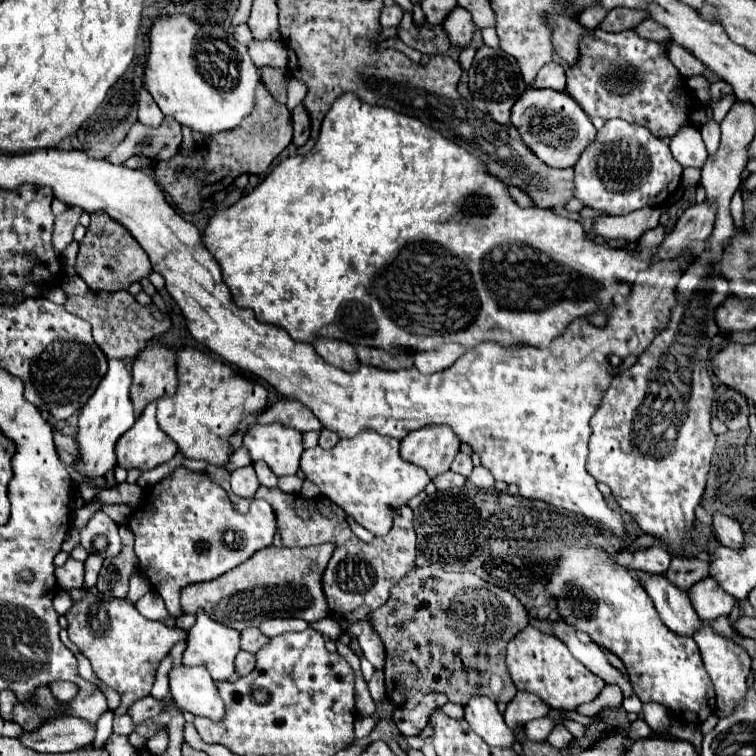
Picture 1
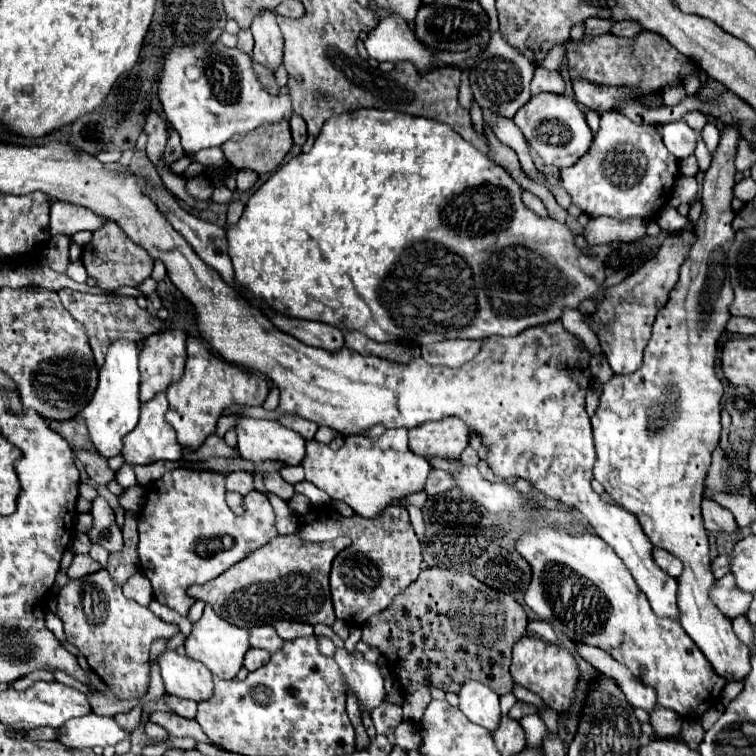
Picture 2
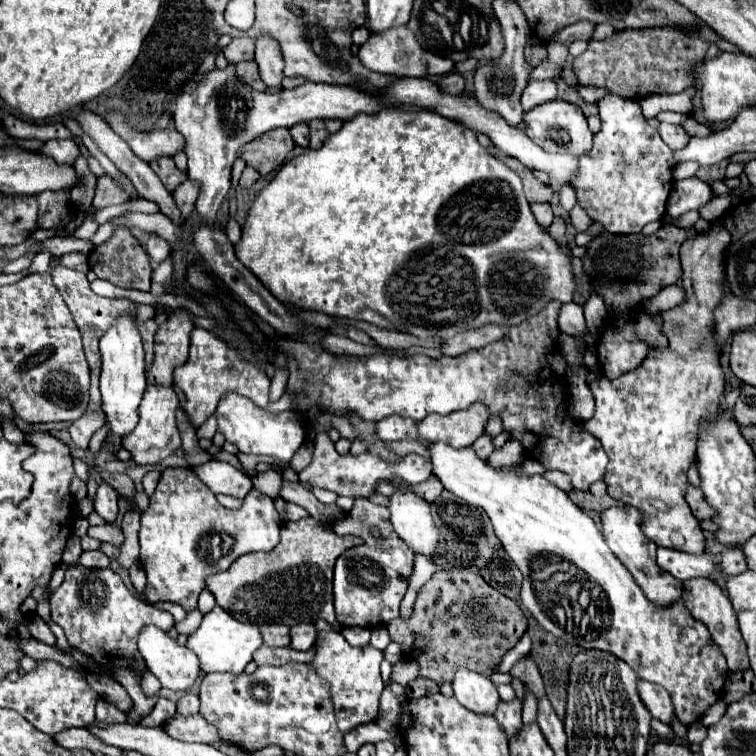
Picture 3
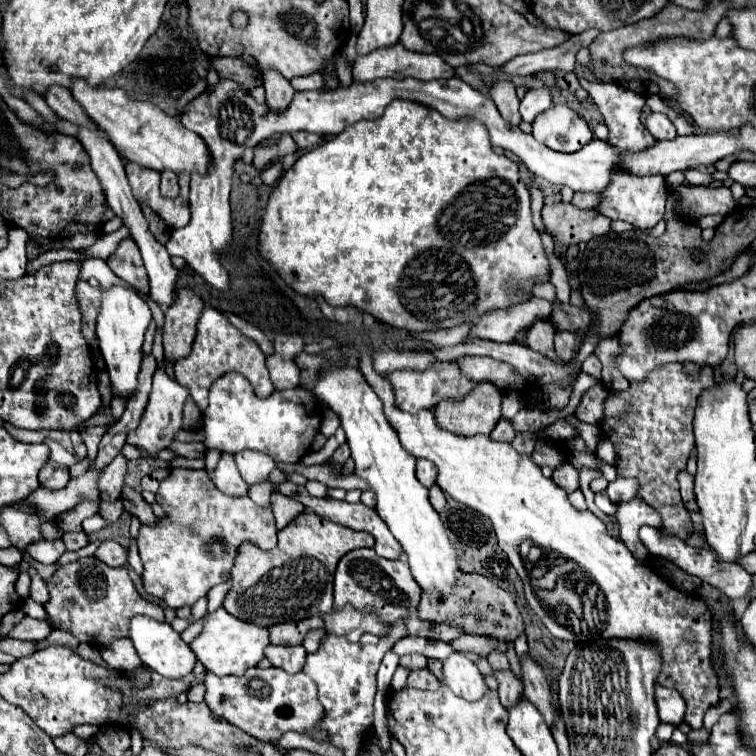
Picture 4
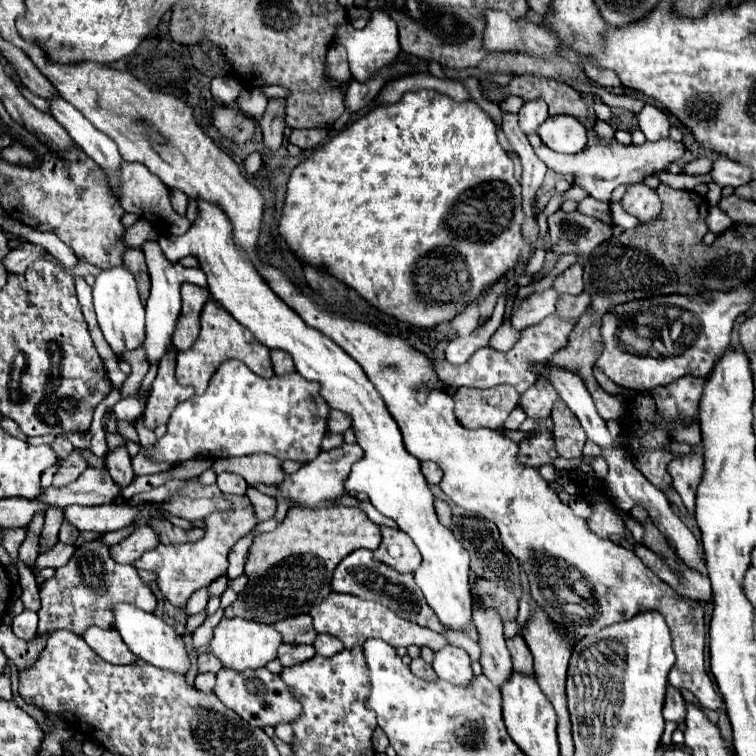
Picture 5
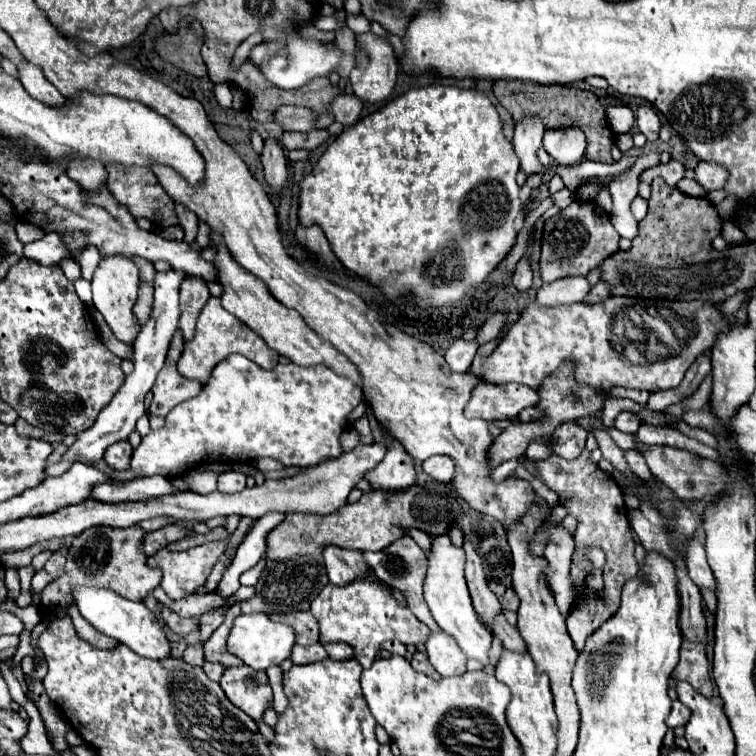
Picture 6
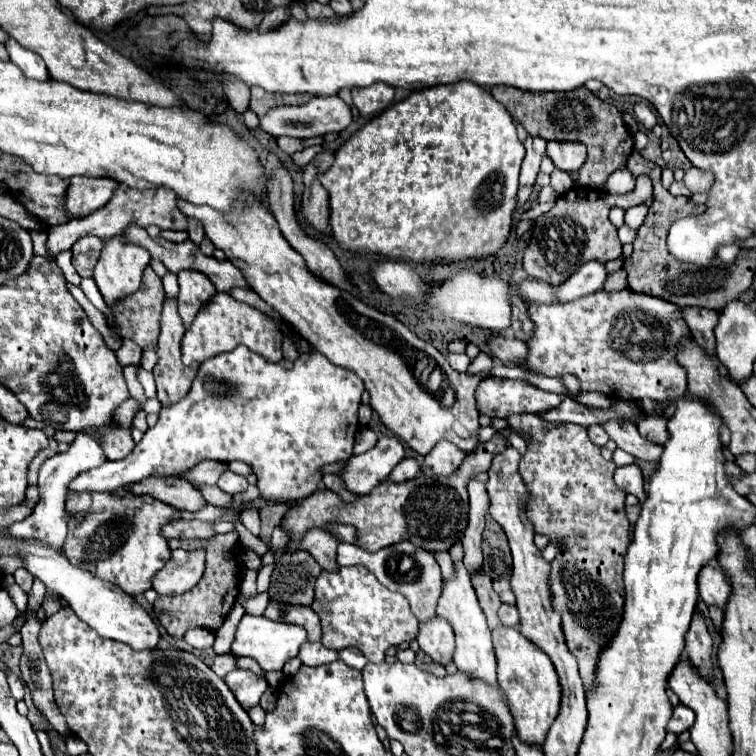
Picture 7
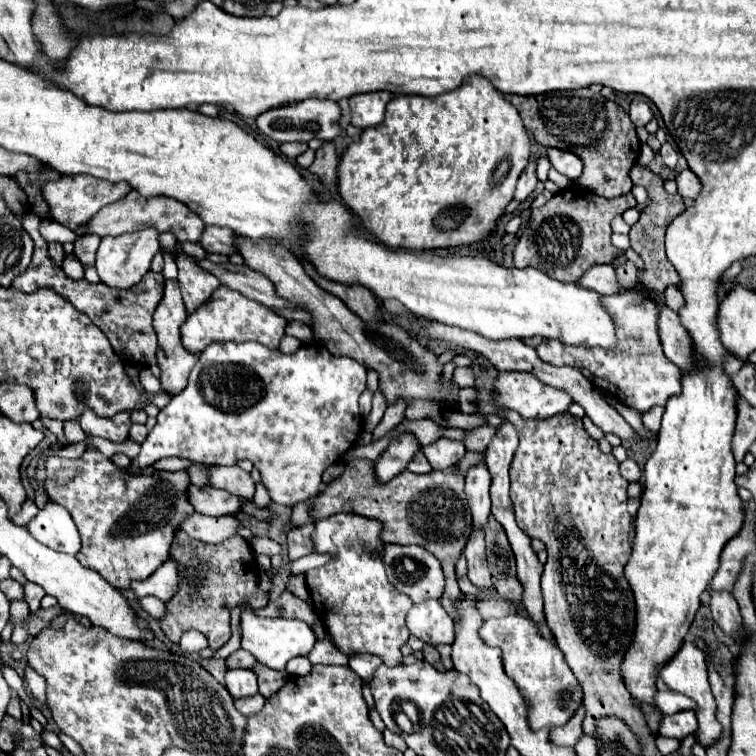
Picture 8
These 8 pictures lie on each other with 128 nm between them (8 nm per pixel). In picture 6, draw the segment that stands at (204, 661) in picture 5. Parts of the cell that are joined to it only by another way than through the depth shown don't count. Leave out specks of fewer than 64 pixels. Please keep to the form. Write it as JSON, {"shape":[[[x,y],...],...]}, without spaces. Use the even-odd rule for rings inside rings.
{"shape":[[[426,482],[418,484],[410,490],[392,494],[390,498],[382,498],[382,492],[366,492],[354,506],[342,506],[340,510],[328,516],[312,516],[312,514],[286,514],[286,520],[278,524],[266,536],[266,568],[256,584],[256,594],[250,600],[244,600],[232,606],[226,616],[224,624],[212,634],[212,638],[204,644],[204,660],[218,662],[222,666],[238,666],[240,660],[224,650],[226,634],[232,628],[232,618],[236,614],[288,614],[308,610],[310,602],[320,594],[322,586],[328,584],[324,580],[324,566],[322,566],[322,550],[326,546],[340,546],[346,550],[382,550],[400,536],[404,536],[404,528],[418,528],[430,536],[446,534],[448,526],[460,514],[460,502],[454,496],[450,484],[440,482]]]}

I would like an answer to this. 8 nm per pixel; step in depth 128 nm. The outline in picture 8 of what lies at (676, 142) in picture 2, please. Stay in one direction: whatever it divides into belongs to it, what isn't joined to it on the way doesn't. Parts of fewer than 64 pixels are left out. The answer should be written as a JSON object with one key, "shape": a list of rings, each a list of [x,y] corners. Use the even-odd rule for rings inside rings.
{"shape":[[[632,100],[632,104],[630,104],[630,120],[636,126],[646,126],[652,120],[652,110],[650,110],[648,102]]]}

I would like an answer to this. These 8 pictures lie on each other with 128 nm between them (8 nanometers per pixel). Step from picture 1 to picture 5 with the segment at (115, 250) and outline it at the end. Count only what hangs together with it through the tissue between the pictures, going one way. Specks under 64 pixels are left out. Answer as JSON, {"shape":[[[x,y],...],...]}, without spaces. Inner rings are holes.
{"shape":[[[128,248],[124,252],[124,258],[122,258],[124,266],[134,274],[136,282],[138,282],[138,292],[140,292],[140,298],[142,302],[148,298],[150,294],[150,276],[148,276],[148,268],[144,264],[144,254],[142,250],[138,248]]]}

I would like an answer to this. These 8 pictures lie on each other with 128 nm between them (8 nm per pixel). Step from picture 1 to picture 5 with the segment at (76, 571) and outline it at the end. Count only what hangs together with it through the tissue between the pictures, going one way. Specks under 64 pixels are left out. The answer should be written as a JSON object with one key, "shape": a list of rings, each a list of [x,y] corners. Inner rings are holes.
{"shape":[[[140,522],[128,538],[110,546],[110,556],[118,564],[134,564],[148,548],[154,548],[156,544],[158,544],[156,532],[152,532],[152,528]]]}

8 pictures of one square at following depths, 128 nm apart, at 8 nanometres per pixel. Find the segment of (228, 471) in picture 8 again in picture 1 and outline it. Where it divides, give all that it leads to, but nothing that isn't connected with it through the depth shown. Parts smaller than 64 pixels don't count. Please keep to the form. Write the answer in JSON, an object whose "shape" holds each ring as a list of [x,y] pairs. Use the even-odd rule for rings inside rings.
{"shape":[[[244,466],[232,472],[232,492],[240,498],[254,498],[258,490],[258,478],[252,466]]]}

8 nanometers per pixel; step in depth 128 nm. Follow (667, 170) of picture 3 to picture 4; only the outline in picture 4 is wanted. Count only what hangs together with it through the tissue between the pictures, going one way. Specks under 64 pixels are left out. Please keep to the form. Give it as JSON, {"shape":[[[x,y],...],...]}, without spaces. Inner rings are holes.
{"shape":[[[580,80],[582,88],[588,90],[590,98],[594,100],[594,104],[598,106],[598,110],[604,116],[604,124],[608,126],[610,134],[606,138],[606,142],[616,148],[618,152],[642,152],[650,146],[656,144],[654,136],[648,132],[648,128],[642,124],[640,116],[642,116],[642,108],[646,106],[646,98],[628,90],[628,88],[620,88],[618,84],[600,84],[600,82],[590,82],[590,80]],[[612,172],[610,184],[600,192],[600,204],[596,212],[608,216],[610,220],[624,220],[638,228],[652,228],[664,218],[664,206],[668,198],[668,186],[664,176],[636,176],[630,172]]]}

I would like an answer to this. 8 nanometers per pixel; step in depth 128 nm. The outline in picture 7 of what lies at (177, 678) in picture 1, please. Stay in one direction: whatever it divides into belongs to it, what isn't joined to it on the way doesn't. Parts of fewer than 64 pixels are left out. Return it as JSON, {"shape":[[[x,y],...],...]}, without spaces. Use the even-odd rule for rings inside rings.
{"shape":[[[16,540],[16,544],[24,552],[22,558],[24,558],[26,570],[32,576],[38,576],[52,592],[62,596],[70,604],[70,608],[76,612],[76,616],[88,626],[92,626],[100,636],[106,636],[108,640],[124,642],[132,646],[134,650],[154,650],[158,646],[158,640],[160,640],[158,626],[154,624],[152,616],[130,594],[122,592],[114,584],[98,580],[90,572],[84,572],[72,566],[66,560],[66,556],[58,554],[56,550],[34,546],[24,540]]]}

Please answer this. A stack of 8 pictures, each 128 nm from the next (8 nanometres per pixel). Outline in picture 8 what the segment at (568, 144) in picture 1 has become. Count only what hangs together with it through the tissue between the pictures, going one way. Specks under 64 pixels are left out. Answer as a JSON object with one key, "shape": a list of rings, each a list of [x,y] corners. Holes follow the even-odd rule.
{"shape":[[[548,148],[548,158],[550,158],[552,166],[554,166],[560,174],[564,174],[564,176],[568,176],[568,178],[572,178],[572,180],[576,180],[576,178],[580,176],[582,168],[584,168],[584,166],[582,166],[582,160],[576,158],[576,154],[564,152],[564,150],[558,150],[558,148]]]}

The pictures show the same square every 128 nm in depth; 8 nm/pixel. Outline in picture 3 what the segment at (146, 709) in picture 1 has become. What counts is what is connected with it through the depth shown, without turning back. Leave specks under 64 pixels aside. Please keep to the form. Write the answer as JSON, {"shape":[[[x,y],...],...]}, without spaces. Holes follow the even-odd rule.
{"shape":[[[186,692],[178,702],[176,702],[176,712],[182,714],[182,716],[192,716],[198,712],[198,706],[200,706],[200,700],[194,692]]]}

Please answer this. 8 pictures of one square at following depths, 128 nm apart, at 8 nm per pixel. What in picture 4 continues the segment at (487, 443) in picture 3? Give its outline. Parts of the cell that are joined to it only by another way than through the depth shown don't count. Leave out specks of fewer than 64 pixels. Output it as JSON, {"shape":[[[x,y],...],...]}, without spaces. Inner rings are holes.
{"shape":[[[500,420],[496,424],[496,428],[490,432],[492,440],[502,440],[502,442],[510,442],[510,440],[514,440],[514,436],[516,436],[516,432],[514,432],[510,420]]]}

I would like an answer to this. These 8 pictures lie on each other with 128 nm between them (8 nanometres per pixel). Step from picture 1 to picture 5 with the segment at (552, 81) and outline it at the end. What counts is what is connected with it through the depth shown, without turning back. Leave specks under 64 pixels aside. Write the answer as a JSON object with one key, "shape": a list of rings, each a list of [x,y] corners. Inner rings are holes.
{"shape":[[[528,100],[520,108],[518,118],[520,118],[520,128],[524,134],[536,132],[536,128],[548,118],[548,106],[544,100]]]}

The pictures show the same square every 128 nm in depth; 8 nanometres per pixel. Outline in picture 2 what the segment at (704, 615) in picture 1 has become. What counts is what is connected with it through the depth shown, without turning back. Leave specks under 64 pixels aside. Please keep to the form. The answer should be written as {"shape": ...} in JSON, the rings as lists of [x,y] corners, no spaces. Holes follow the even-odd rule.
{"shape":[[[726,574],[720,580],[714,580],[710,588],[710,600],[716,604],[720,612],[728,618],[744,616],[748,612],[748,604],[752,602],[752,594],[740,592],[732,582],[732,574]]]}

